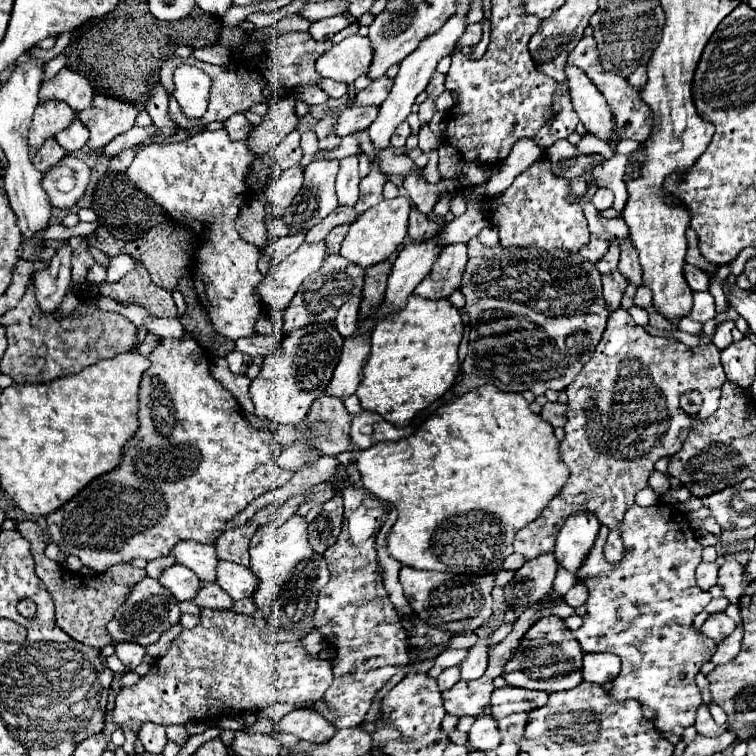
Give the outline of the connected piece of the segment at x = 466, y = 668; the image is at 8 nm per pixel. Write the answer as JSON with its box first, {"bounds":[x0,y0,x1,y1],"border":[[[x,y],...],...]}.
{"bounds":[458,646,488,680],"border":[[[472,646],[468,650],[468,656],[458,664],[462,680],[480,678],[486,672],[486,664],[488,664],[488,648],[486,646]]]}

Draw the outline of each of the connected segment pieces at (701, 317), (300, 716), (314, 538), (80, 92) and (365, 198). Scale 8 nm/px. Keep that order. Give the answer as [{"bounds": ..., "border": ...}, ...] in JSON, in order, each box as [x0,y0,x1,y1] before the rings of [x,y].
[{"bounds":[686,292,716,322],"border":[[[694,292],[694,306],[690,310],[690,314],[686,314],[690,320],[696,322],[708,322],[716,316],[716,308],[714,308],[714,298],[710,292]]]},{"bounds":[276,708,336,742],"border":[[[300,708],[288,712],[284,718],[276,720],[276,732],[290,732],[300,740],[326,742],[334,736],[336,728],[314,708]]]},{"bounds":[308,494,342,554],"border":[[[334,494],[326,504],[322,504],[320,514],[308,526],[310,546],[322,554],[328,546],[332,546],[342,528],[342,494]]]},{"bounds":[40,68,94,110],"border":[[[62,68],[54,78],[46,80],[40,88],[40,102],[44,100],[64,100],[72,110],[84,110],[94,98],[94,88],[80,72]]]},{"bounds":[354,162,388,214],"border":[[[372,162],[368,176],[364,176],[364,178],[360,180],[360,198],[358,198],[358,202],[354,204],[356,214],[362,214],[362,212],[366,212],[370,206],[376,206],[378,202],[384,200],[384,196],[382,196],[382,186],[386,184],[386,180],[388,180],[388,176],[382,174],[380,168]]]}]

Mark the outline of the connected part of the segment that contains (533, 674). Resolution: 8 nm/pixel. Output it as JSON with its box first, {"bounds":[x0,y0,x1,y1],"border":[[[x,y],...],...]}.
{"bounds":[502,616,584,692],"border":[[[556,616],[540,618],[536,624],[530,626],[528,636],[544,636],[544,646],[528,646],[528,648],[516,650],[514,656],[506,662],[506,672],[502,674],[506,684],[518,686],[518,688],[536,688],[544,692],[556,692],[556,690],[574,688],[582,682],[584,652],[578,640],[574,640],[574,632],[564,626],[564,620]]]}

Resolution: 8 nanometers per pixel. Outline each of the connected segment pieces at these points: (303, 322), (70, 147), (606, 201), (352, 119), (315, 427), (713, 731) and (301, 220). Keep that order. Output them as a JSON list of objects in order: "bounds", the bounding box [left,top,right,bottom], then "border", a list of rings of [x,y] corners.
[{"bounds":[284,226,364,334],"border":[[[336,226],[328,238],[325,239],[327,247],[326,262],[320,270],[320,274],[326,278],[324,284],[312,292],[306,292],[306,288],[298,290],[294,300],[290,302],[290,306],[284,310],[284,334],[288,334],[290,330],[294,328],[302,328],[302,326],[308,326],[308,324],[314,324],[314,322],[330,322],[336,318],[336,312],[338,308],[354,294],[360,294],[362,292],[362,286],[364,286],[364,268],[362,266],[356,266],[356,264],[350,264],[346,258],[342,258],[339,254],[342,238],[346,236],[348,232],[348,226]]]},{"bounds":[56,112,88,152],"border":[[[74,112],[74,120],[70,122],[70,128],[66,128],[66,132],[58,132],[56,140],[58,140],[58,144],[66,152],[76,152],[76,150],[80,150],[80,148],[86,146],[88,128],[86,128],[86,124],[82,124],[78,120],[78,112]]]},{"bounds":[592,188,614,210],"border":[[[598,188],[598,192],[594,194],[592,202],[594,202],[594,206],[596,206],[598,210],[606,210],[606,208],[612,206],[612,202],[614,202],[614,194],[612,194],[610,188]]]},{"bounds":[332,106,378,138],"border":[[[348,106],[344,112],[340,112],[336,124],[332,126],[332,132],[340,138],[366,130],[378,114],[378,106]]]},{"bounds":[306,392,350,456],"border":[[[326,392],[314,400],[310,412],[306,414],[306,430],[314,432],[314,446],[322,454],[336,456],[350,446],[350,416],[336,396],[326,396]]]},{"bounds":[696,704,728,736],"border":[[[702,704],[700,708],[698,708],[698,716],[696,716],[696,730],[698,730],[698,734],[702,734],[702,736],[720,736],[722,732],[725,732],[728,729],[728,722],[723,725],[718,725],[714,720],[712,720],[712,716],[710,716],[710,710],[708,710],[708,706],[706,704]]]},{"bounds":[284,160,338,234],"border":[[[314,160],[304,170],[304,184],[294,198],[294,204],[284,212],[284,224],[290,228],[290,234],[310,230],[324,216],[328,216],[336,206],[334,180],[338,172],[338,162]]]}]

